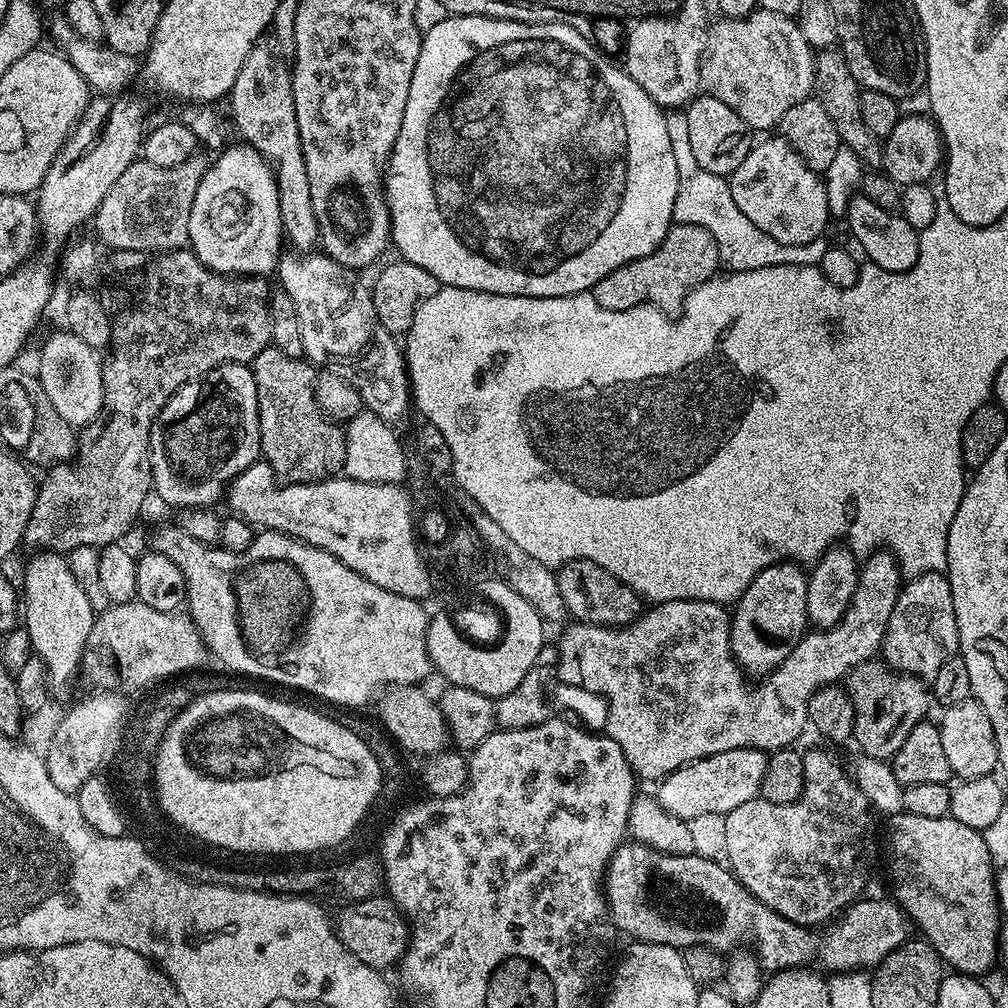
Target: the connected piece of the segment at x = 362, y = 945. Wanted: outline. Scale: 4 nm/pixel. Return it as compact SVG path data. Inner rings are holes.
M383 895L371 896L369 900L357 900L343 905L344 908L334 916L336 937L358 958L358 962L366 962L366 966L388 970L388 967L399 965L408 948L410 924L403 912Z

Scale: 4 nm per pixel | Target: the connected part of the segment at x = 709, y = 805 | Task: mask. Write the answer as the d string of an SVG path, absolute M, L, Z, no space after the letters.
M757 748L726 750L722 754L707 756L692 764L685 764L659 781L657 788L660 789L654 793L655 799L661 808L685 822L692 822L695 816L723 817L734 810L734 806L742 806L742 802L759 797L768 758L769 753L760 752Z

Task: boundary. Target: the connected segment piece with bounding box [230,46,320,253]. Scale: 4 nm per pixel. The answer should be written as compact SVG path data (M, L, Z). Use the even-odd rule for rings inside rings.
M257 46L246 58L242 70L238 70L238 78L230 93L232 100L232 120L241 132L248 147L258 150L263 156L272 175L276 177L278 188L278 206L287 243L299 253L311 253L320 243L318 222L314 218L314 206L310 202L310 178L306 178L306 158L302 154L302 142L298 134L298 118L294 114L294 94L292 93L292 73L289 65L284 64L268 48Z

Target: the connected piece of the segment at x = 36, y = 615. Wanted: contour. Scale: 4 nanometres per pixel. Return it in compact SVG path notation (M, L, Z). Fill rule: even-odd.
M37 551L24 568L22 588L22 627L28 631L32 651L42 658L48 671L51 691L64 692L81 671L84 649L88 647L94 613L82 586L70 574L67 555Z

